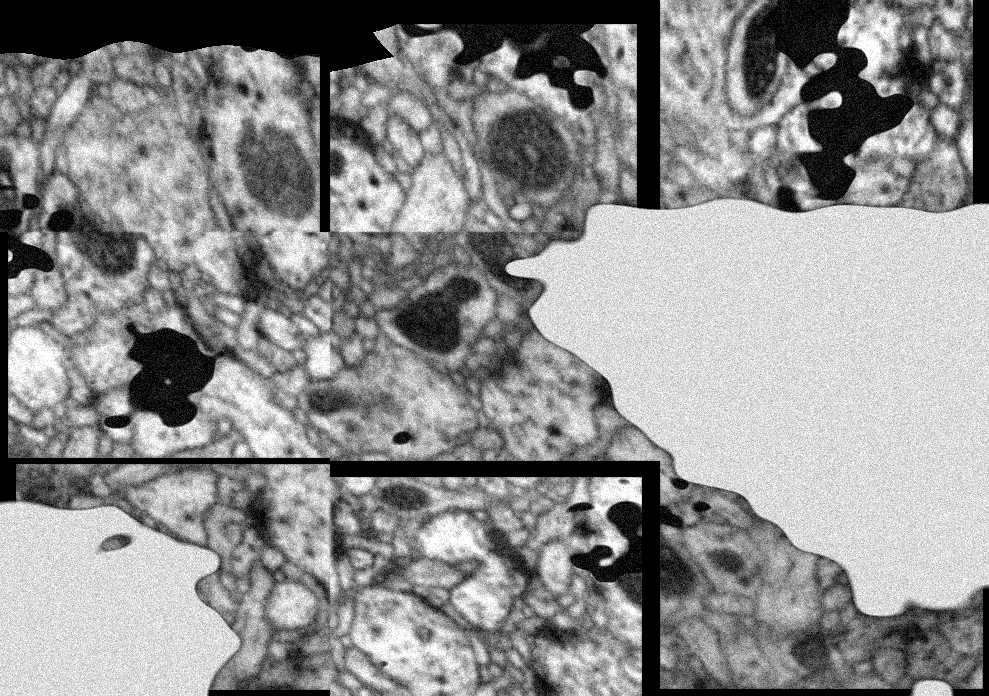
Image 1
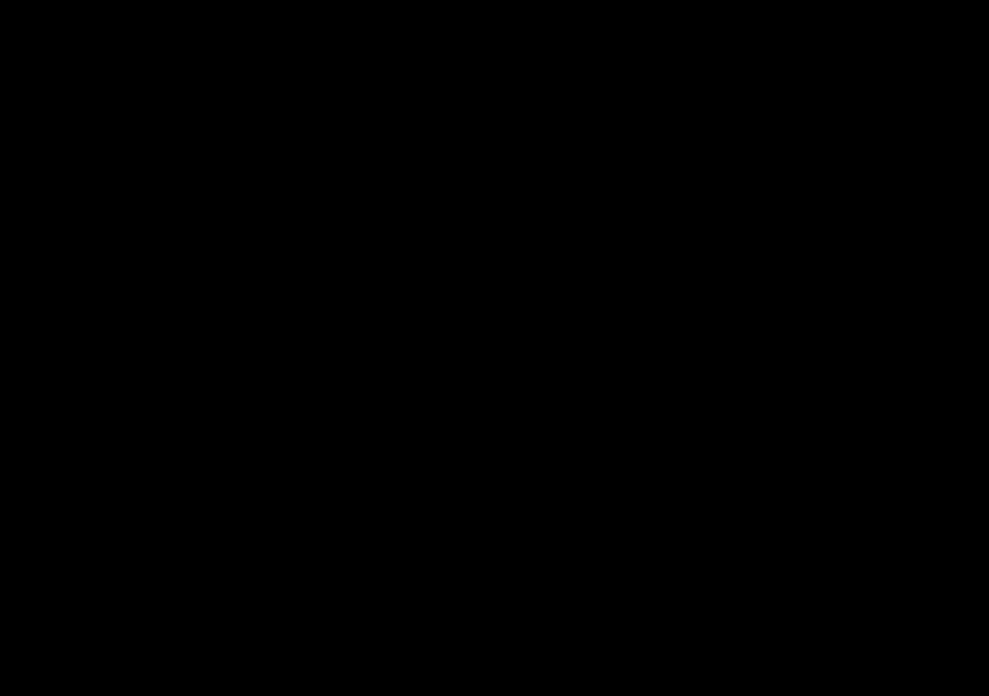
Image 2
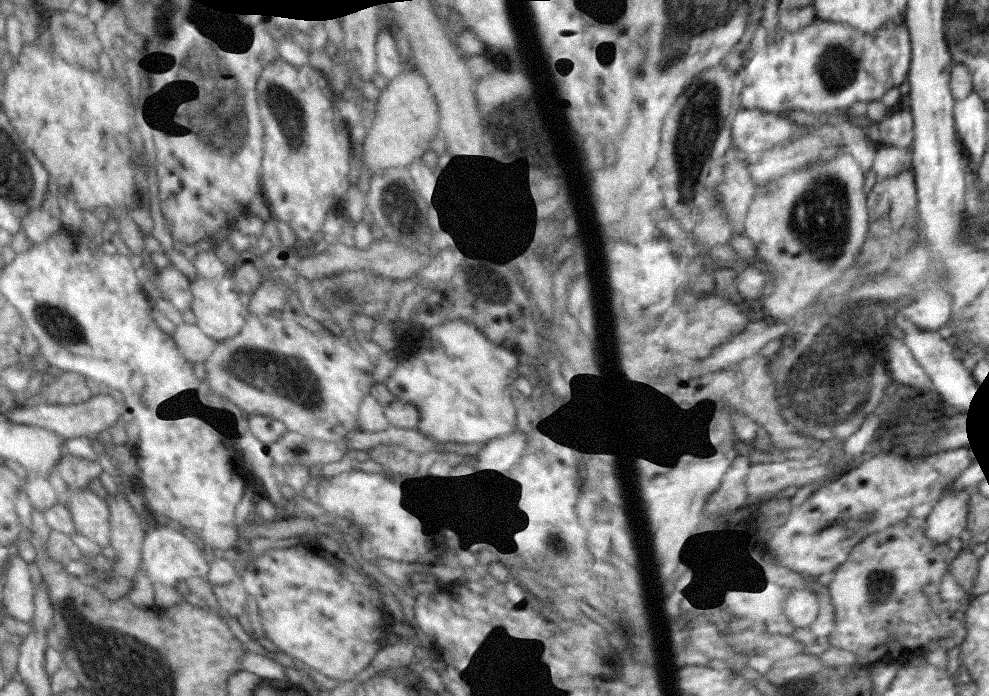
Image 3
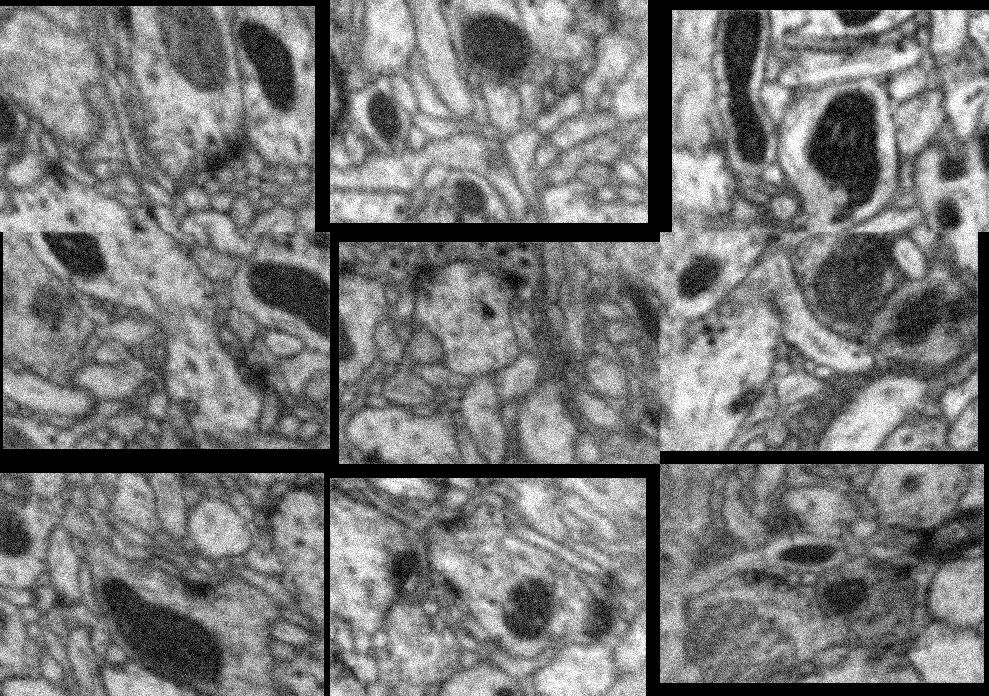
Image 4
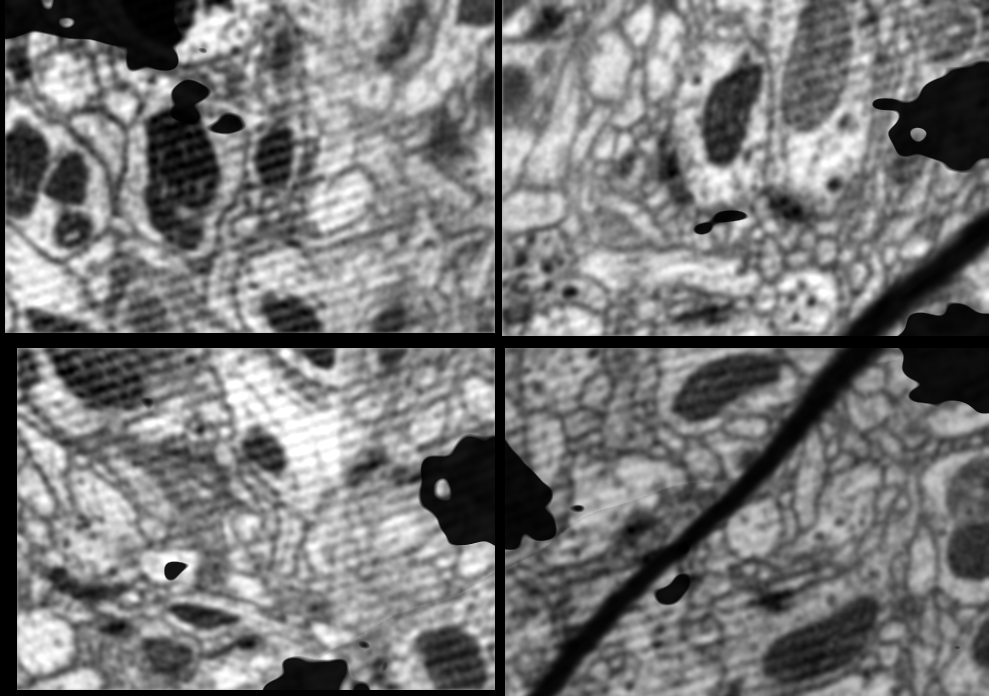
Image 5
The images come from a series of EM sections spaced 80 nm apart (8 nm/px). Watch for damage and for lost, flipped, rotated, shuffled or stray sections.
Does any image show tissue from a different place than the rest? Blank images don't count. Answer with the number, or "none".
none

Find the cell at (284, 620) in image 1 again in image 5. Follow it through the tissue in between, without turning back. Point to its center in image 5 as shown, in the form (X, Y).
(754, 531)

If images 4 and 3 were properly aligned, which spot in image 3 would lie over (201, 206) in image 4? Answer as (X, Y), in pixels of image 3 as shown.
(208, 265)

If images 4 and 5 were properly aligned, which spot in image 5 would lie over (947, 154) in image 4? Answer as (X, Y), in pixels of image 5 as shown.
(74, 176)

